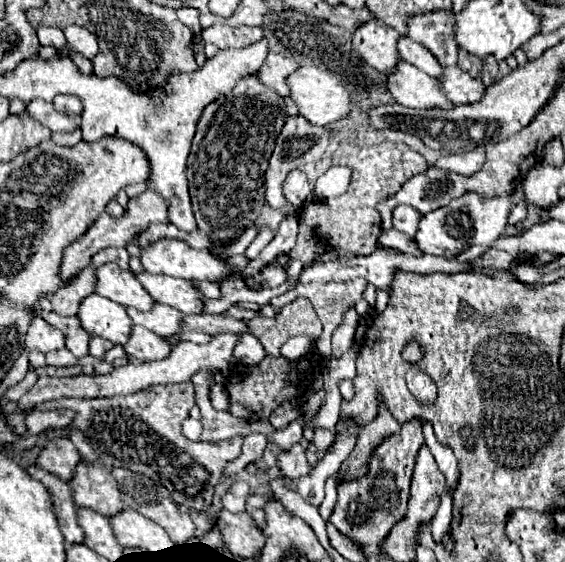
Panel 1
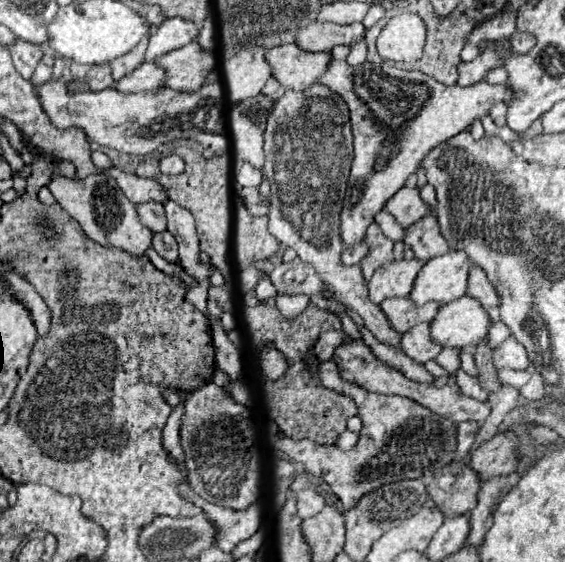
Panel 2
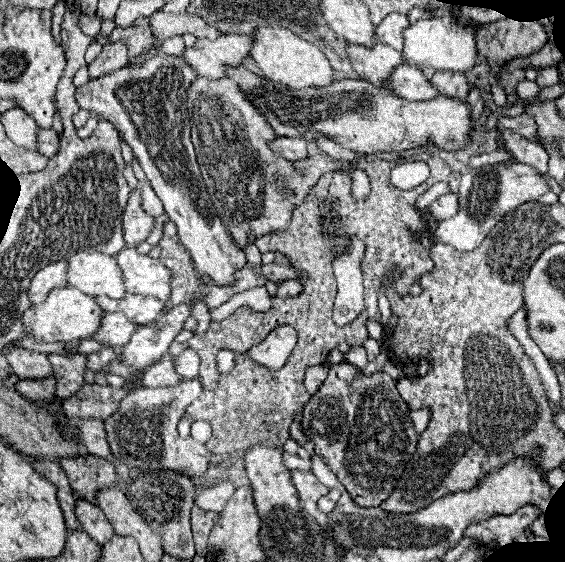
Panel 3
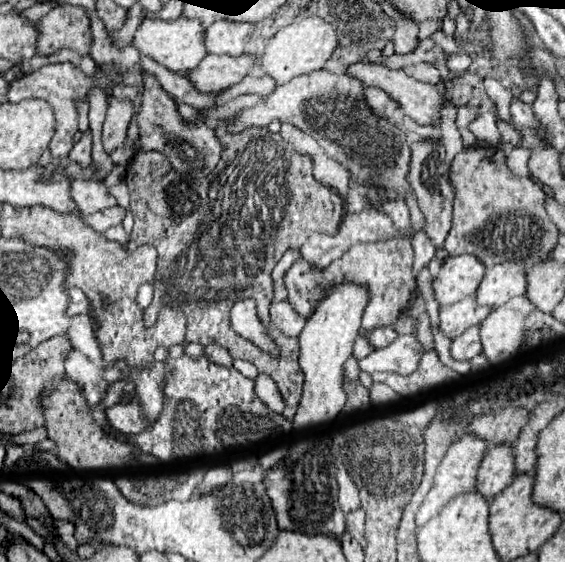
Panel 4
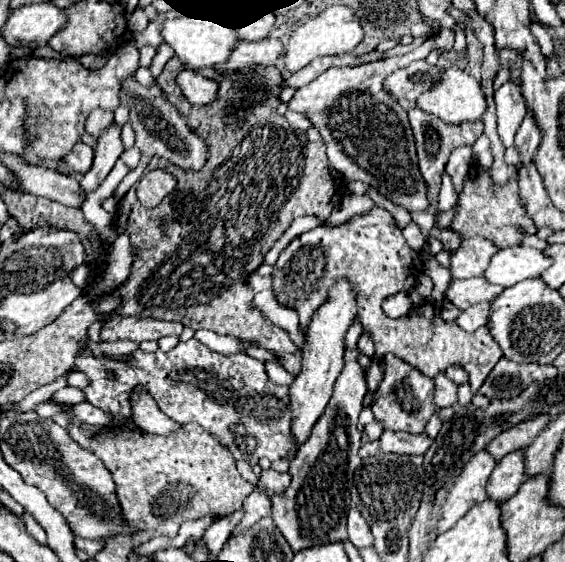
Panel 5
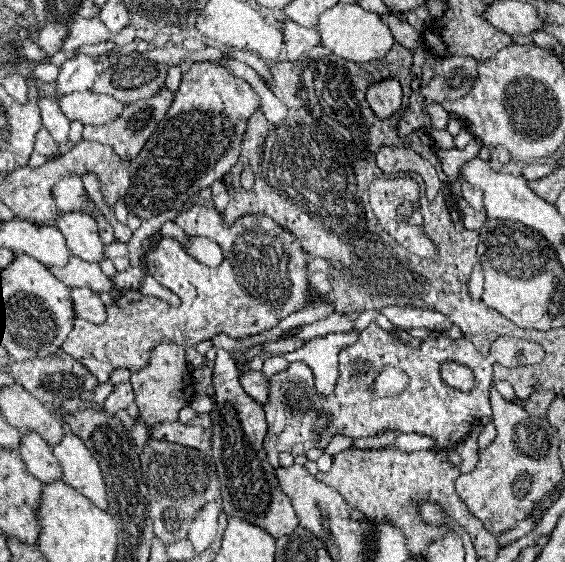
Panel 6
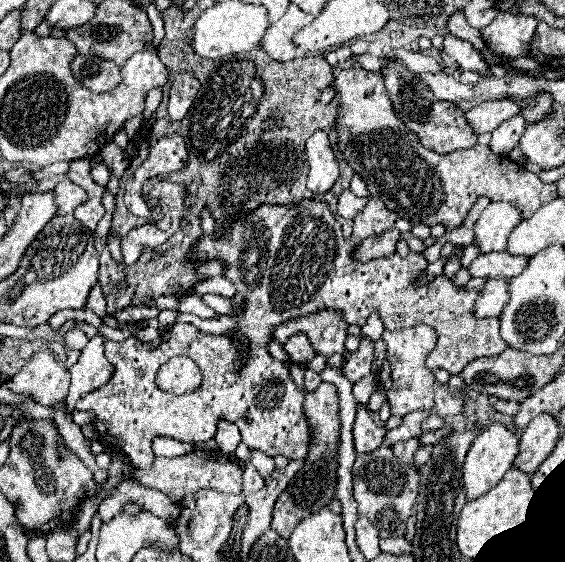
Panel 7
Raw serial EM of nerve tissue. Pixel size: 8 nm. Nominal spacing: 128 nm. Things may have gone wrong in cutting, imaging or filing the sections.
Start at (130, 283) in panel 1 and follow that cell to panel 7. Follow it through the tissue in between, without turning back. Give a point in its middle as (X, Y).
(560, 222)

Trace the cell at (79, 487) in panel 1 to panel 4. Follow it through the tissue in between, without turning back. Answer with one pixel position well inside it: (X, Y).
(501, 429)

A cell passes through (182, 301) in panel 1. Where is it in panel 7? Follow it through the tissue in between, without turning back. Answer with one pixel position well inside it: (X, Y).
(492, 230)

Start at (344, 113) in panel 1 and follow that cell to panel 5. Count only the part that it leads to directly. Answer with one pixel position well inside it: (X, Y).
(335, 32)

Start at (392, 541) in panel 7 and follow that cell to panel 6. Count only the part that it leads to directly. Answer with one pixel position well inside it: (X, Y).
(180, 551)

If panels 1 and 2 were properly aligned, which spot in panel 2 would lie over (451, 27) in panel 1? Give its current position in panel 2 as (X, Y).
(119, 28)

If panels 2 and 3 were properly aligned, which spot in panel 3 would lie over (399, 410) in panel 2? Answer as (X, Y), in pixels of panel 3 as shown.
(143, 406)

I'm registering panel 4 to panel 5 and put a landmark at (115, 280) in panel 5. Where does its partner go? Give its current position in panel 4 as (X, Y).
(122, 282)

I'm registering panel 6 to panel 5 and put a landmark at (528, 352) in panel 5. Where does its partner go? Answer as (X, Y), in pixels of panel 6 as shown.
(39, 348)

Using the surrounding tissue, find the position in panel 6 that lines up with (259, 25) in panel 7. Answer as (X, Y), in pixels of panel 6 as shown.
(305, 25)

